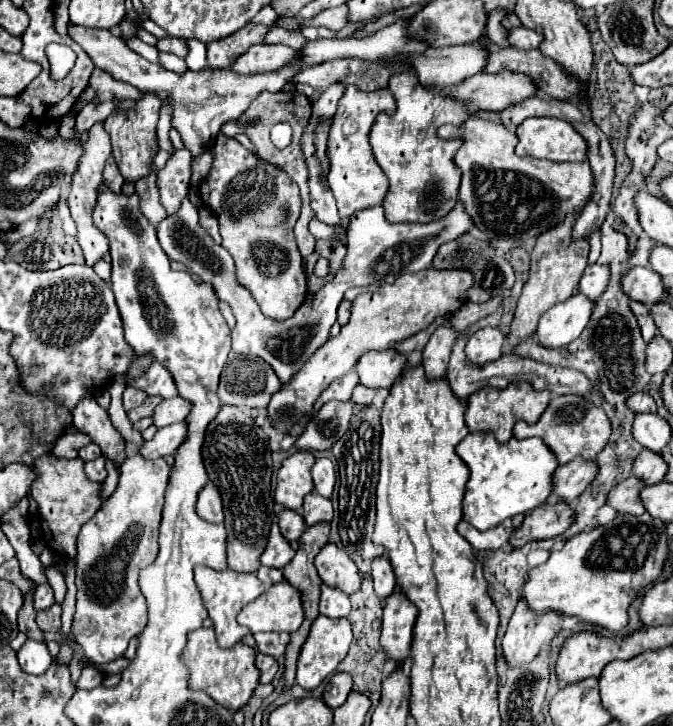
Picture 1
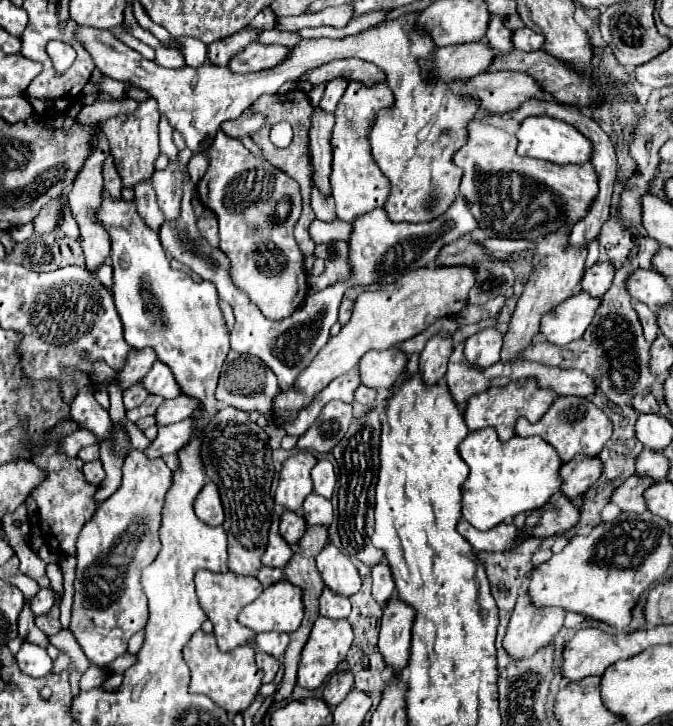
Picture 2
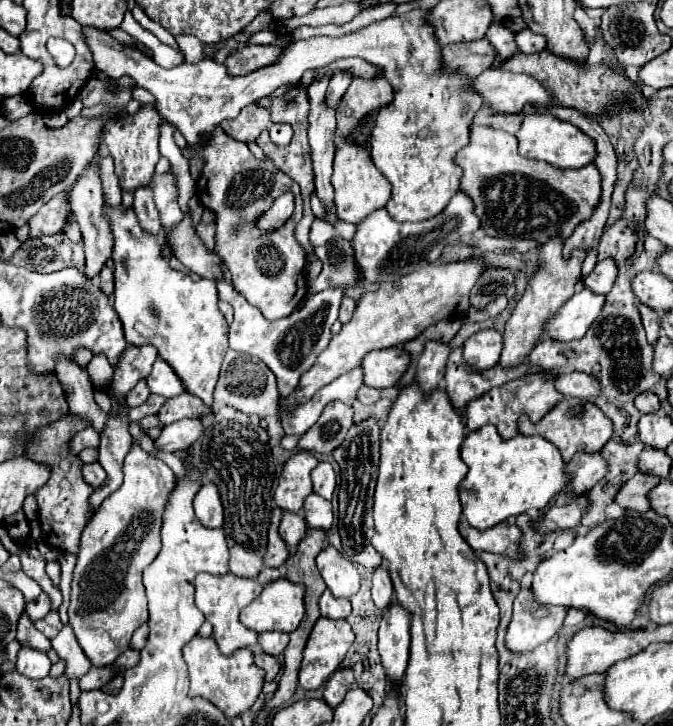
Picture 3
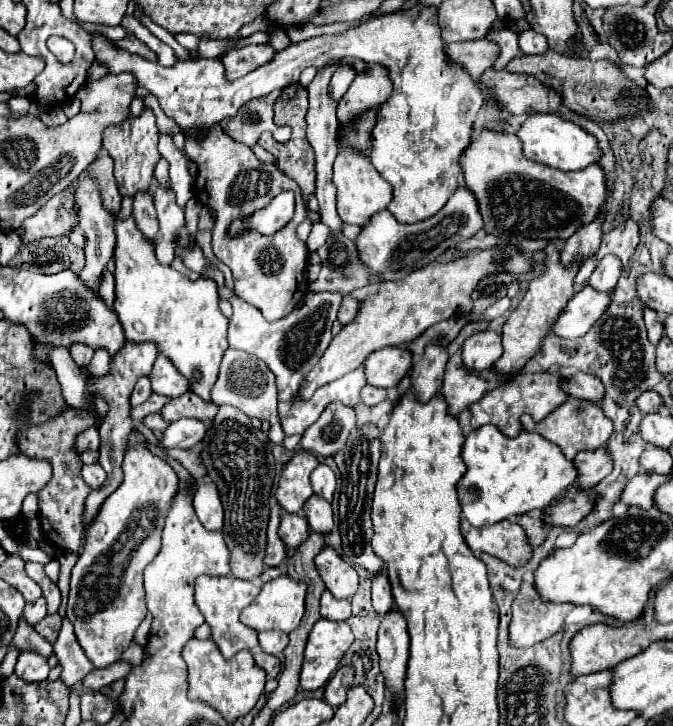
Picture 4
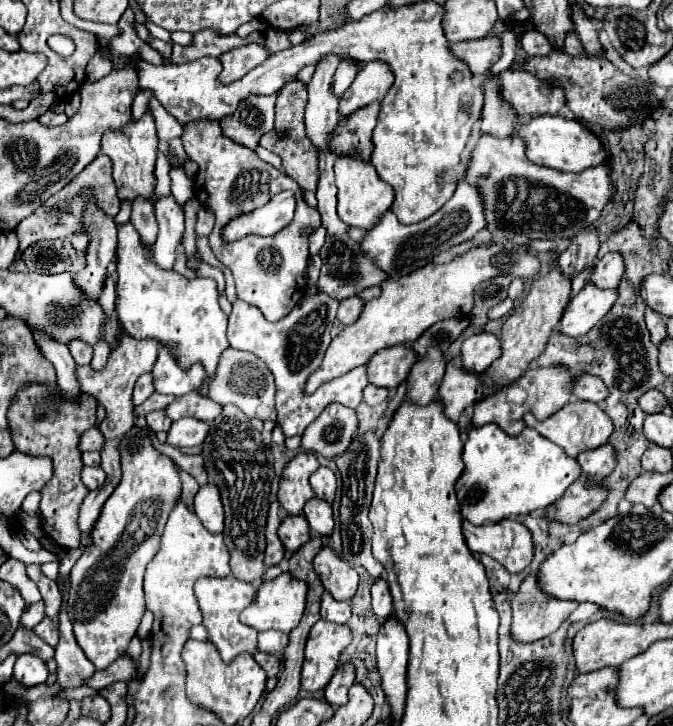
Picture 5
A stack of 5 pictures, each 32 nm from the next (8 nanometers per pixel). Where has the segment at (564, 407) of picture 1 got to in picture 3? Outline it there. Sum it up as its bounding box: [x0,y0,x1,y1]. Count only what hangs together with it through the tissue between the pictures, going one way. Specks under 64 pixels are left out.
[518,398,612,462]

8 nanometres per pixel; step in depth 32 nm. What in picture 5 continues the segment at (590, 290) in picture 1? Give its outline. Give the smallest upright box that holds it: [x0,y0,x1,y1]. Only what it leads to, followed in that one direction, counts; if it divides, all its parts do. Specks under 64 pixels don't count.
[590,254,622,290]

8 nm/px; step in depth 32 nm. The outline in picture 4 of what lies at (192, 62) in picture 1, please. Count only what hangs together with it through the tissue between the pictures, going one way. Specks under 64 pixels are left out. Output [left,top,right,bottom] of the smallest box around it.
[174,34,198,60]

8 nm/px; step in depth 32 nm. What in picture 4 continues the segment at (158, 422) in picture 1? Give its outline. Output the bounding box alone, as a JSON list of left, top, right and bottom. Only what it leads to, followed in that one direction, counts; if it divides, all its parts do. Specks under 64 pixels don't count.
[162,394,218,422]

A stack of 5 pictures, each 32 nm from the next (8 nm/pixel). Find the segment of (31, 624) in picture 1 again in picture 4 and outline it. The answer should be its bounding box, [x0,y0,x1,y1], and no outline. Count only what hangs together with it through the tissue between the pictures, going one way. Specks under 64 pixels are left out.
[12,618,52,658]

